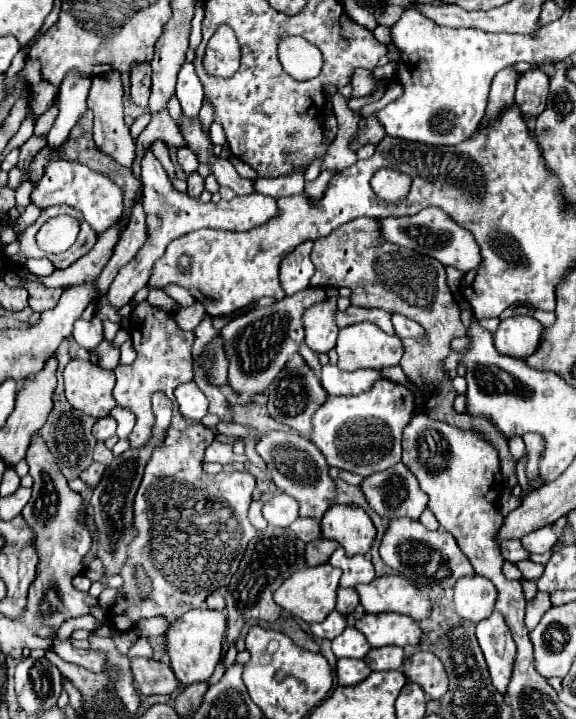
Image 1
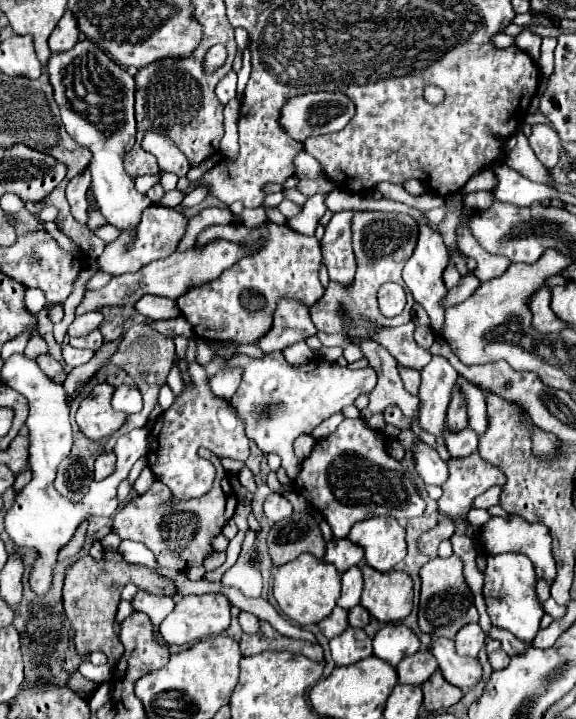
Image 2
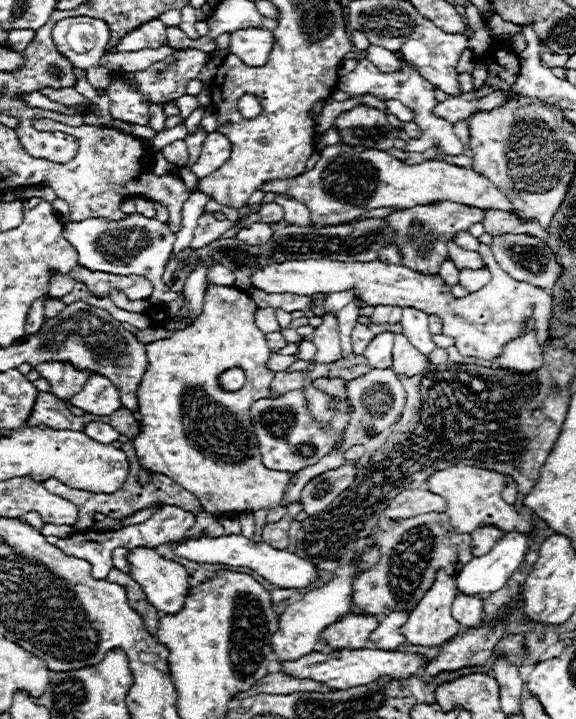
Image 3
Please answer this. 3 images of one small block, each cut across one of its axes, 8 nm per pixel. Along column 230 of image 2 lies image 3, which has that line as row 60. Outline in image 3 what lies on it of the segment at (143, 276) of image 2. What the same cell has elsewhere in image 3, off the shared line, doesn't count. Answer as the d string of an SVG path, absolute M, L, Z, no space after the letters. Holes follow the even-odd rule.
M246 28L230 34L230 54L238 56L248 66L262 66L274 46L274 36L264 28Z

